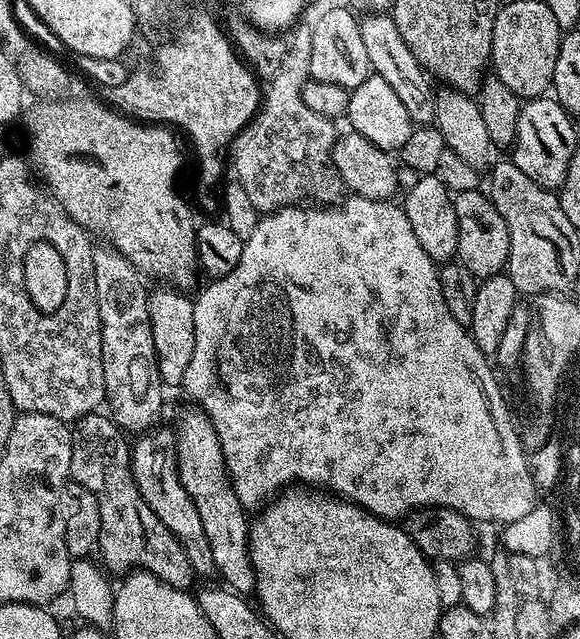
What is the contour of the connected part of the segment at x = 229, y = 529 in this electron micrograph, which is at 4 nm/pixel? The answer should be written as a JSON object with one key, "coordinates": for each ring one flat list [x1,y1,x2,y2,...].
{"coordinates":[[199,407,188,408,192,409,182,410,180,418,177,419,176,425,174,424,176,470,182,479,182,487,186,487,186,493,190,495,190,499,194,499,194,505,198,507,202,528,206,530,206,543,210,543,219,580,227,588,234,589,241,595,248,595,256,587,248,554,250,517,228,477,220,440,210,419]]}

